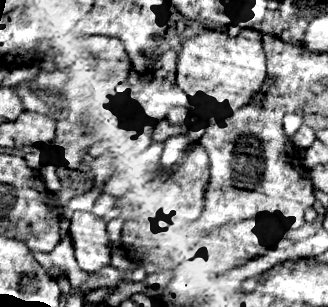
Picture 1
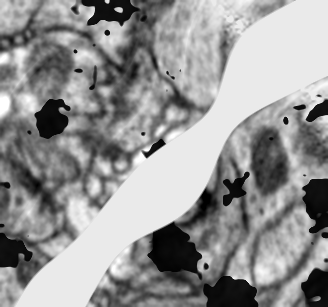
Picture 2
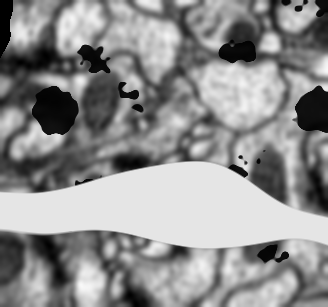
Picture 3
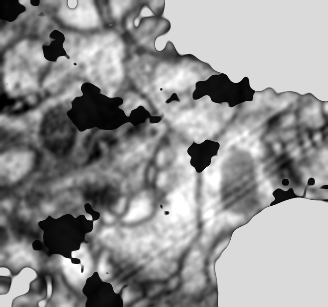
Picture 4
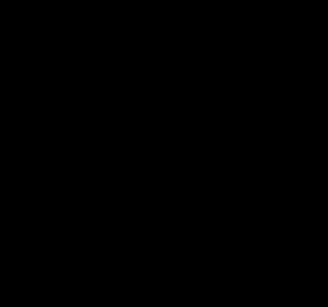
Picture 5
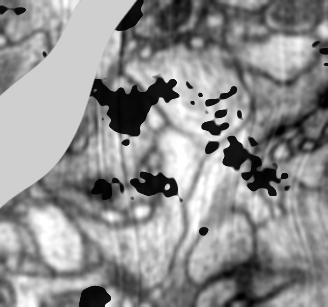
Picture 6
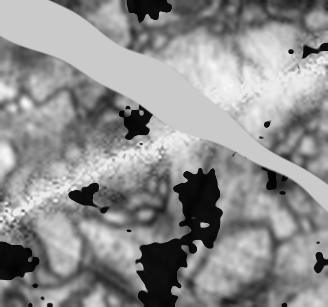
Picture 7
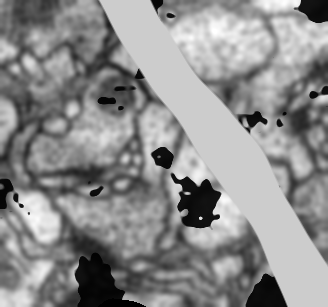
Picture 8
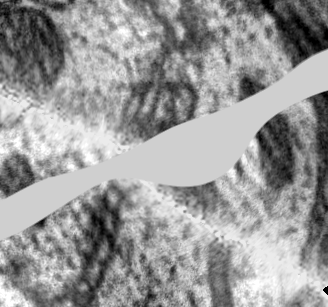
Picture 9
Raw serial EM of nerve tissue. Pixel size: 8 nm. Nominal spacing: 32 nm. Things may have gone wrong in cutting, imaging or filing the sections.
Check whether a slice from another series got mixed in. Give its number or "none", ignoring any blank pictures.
9

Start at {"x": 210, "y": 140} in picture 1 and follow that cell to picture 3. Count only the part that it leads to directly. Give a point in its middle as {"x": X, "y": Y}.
{"x": 272, "y": 189}

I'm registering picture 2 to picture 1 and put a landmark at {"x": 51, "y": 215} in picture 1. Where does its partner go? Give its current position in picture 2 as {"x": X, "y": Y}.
{"x": 45, "y": 207}

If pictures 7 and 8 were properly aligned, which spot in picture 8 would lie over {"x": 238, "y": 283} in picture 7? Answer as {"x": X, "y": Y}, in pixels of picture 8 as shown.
{"x": 228, "y": 236}

